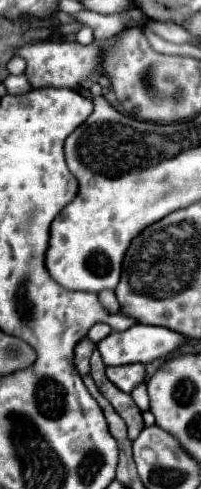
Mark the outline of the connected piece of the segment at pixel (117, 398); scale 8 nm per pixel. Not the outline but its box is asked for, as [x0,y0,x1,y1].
[90,349,144,441]

